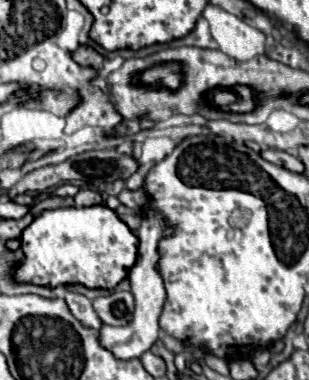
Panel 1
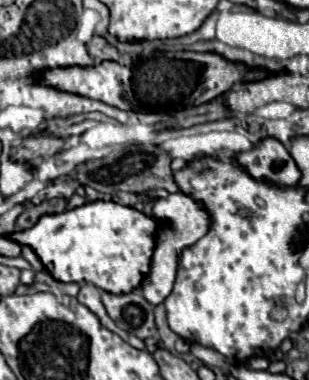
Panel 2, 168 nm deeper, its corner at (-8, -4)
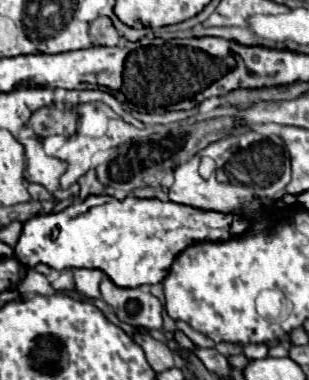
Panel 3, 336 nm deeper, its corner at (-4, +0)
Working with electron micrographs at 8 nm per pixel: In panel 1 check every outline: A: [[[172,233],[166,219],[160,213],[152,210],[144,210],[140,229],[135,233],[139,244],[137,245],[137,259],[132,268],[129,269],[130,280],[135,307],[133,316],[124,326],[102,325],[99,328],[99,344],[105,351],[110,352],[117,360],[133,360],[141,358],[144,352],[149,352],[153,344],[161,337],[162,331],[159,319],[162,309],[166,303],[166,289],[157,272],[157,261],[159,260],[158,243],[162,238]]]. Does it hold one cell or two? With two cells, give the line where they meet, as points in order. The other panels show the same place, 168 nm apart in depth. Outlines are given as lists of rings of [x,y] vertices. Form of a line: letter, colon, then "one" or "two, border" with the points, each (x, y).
A: one

